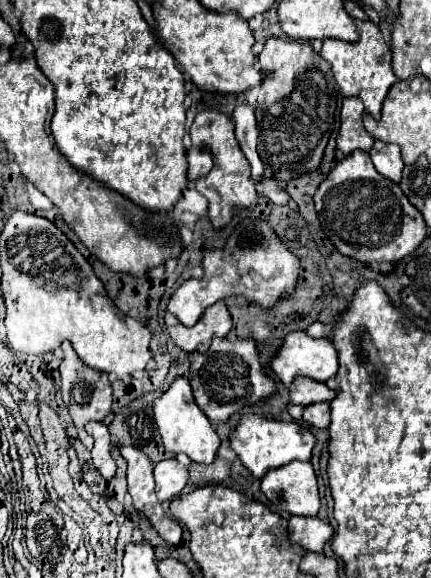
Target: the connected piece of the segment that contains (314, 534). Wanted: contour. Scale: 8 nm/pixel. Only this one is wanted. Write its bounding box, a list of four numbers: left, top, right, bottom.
[289,517,333,551]

